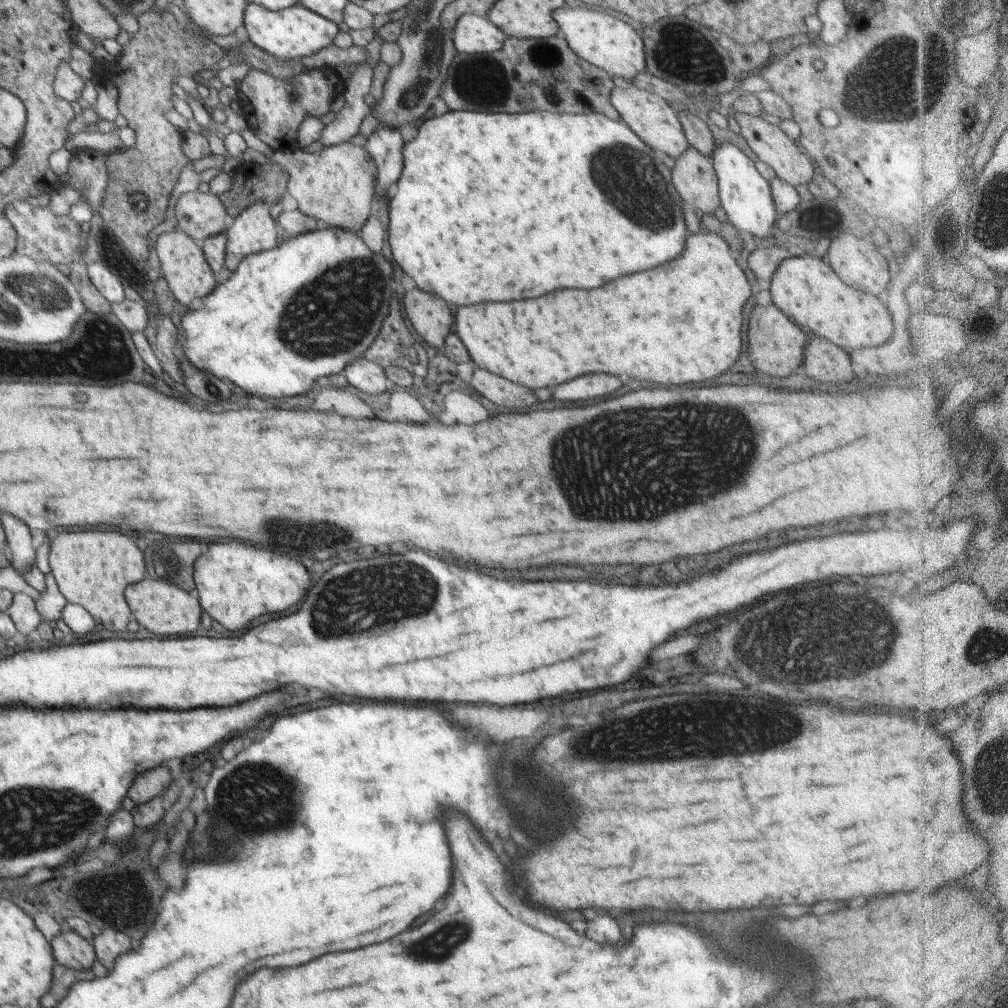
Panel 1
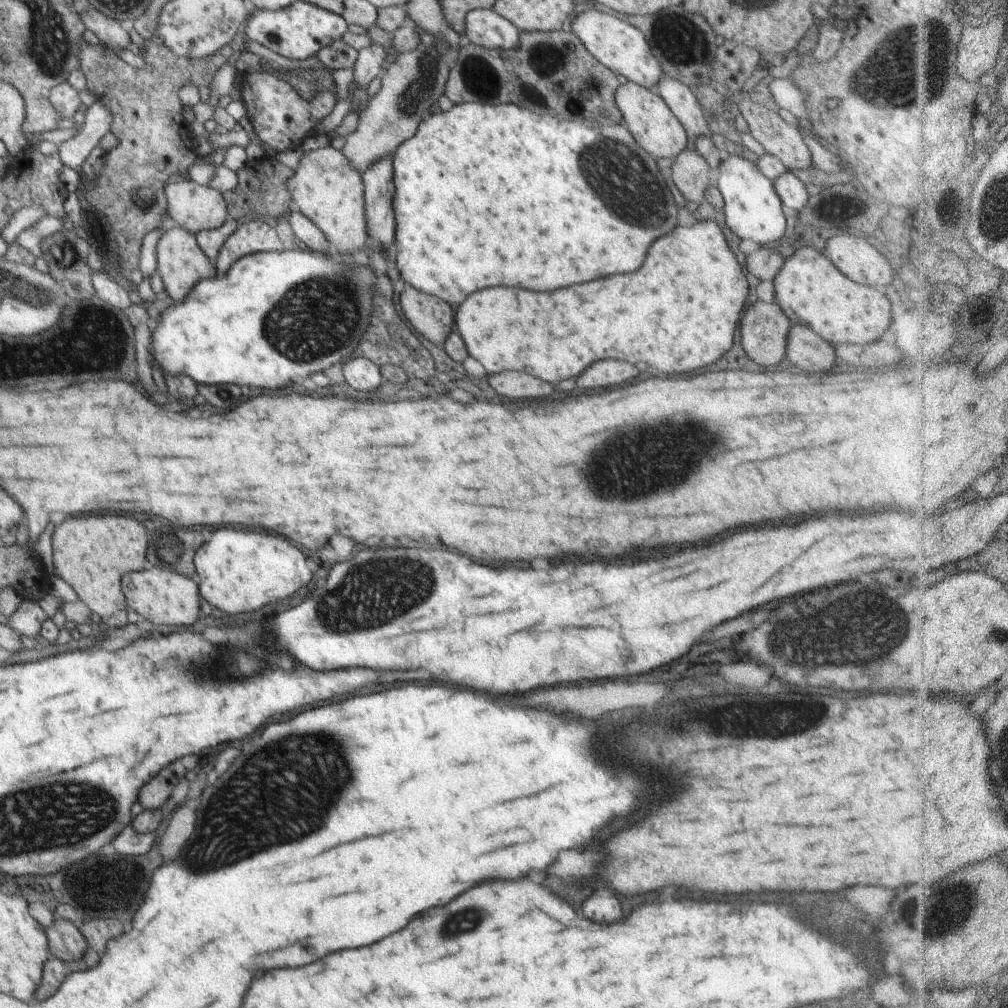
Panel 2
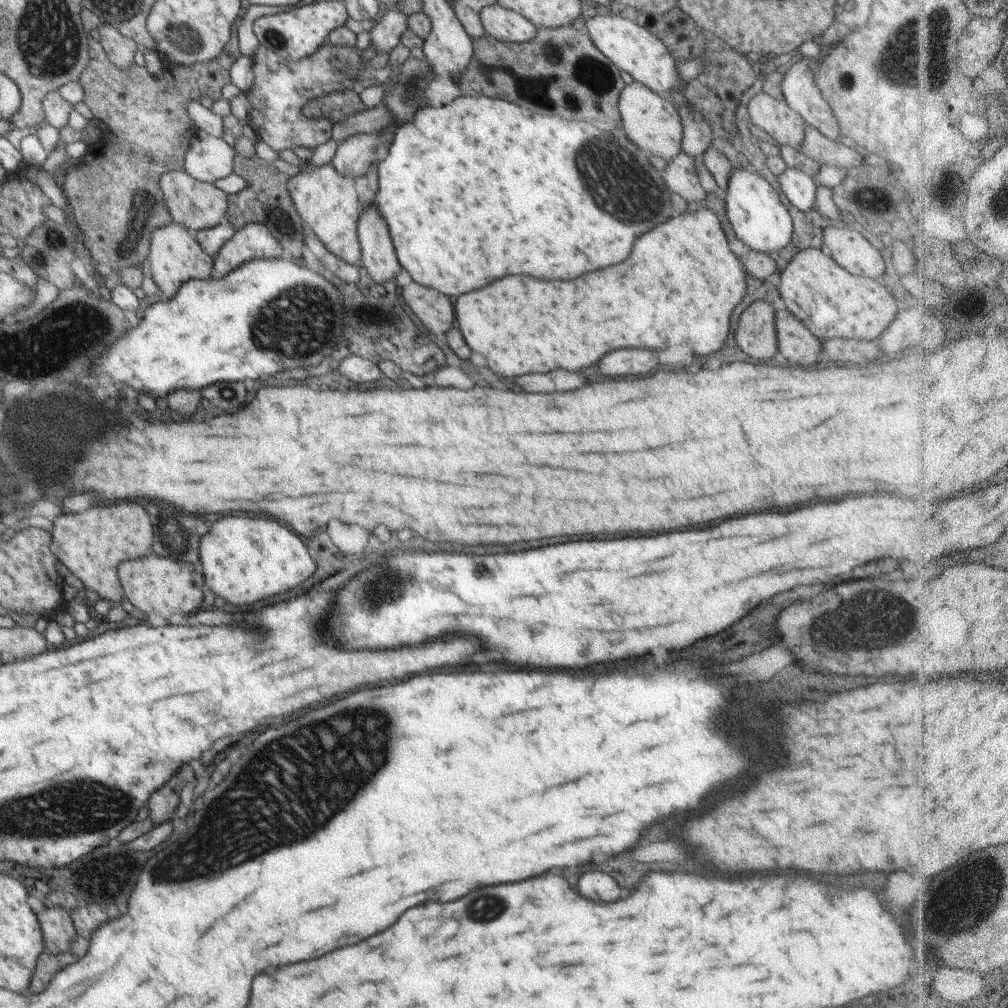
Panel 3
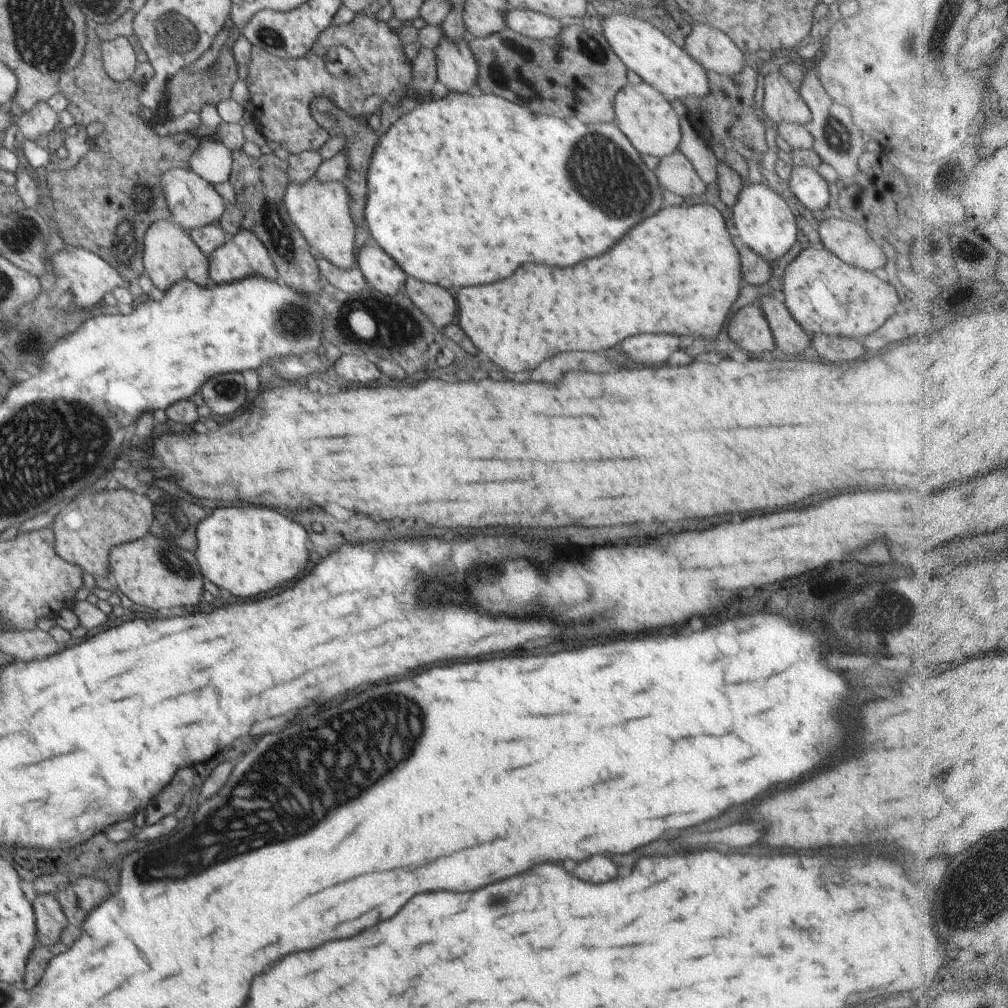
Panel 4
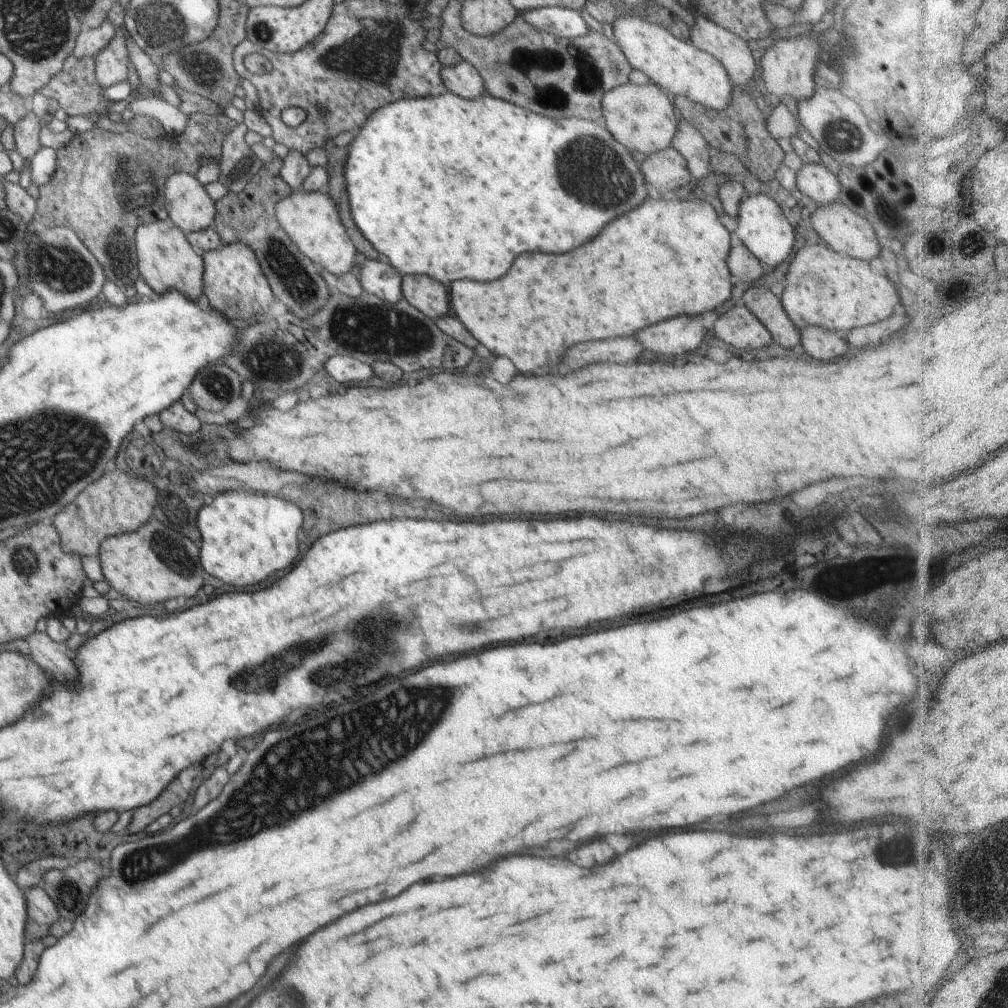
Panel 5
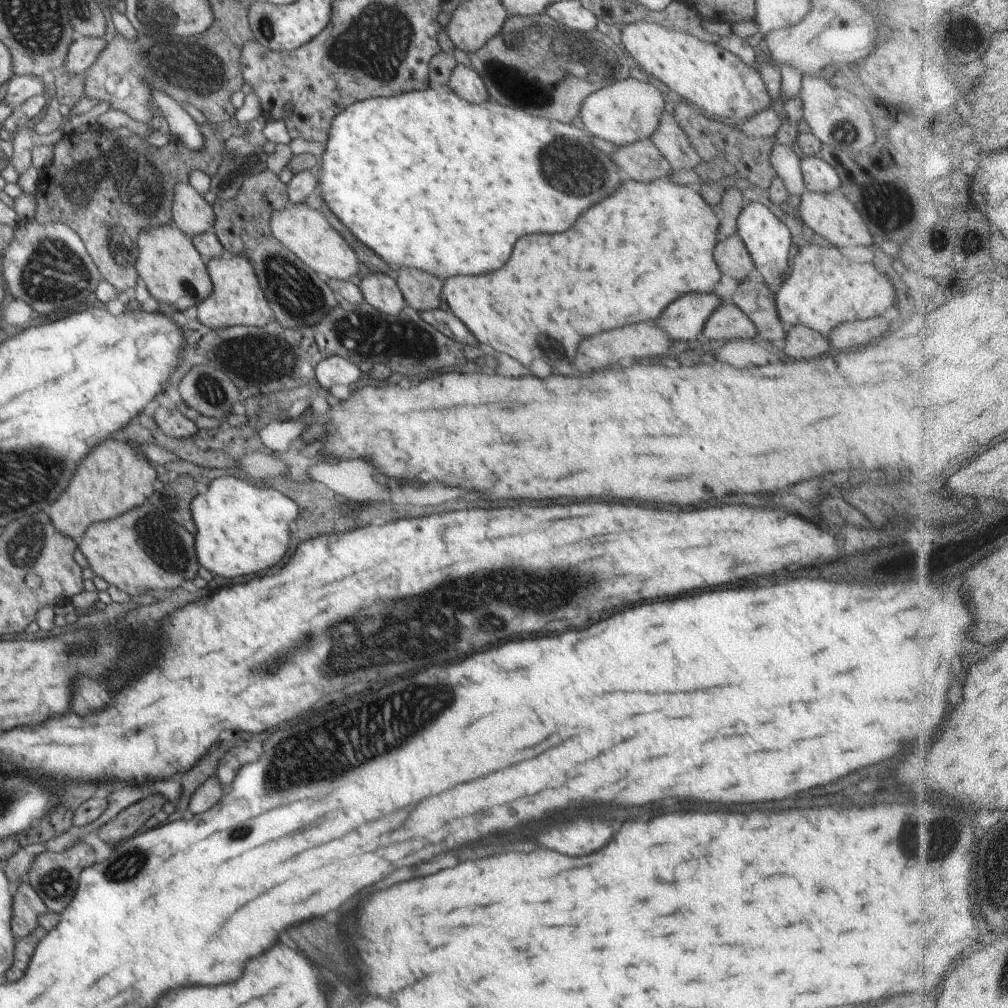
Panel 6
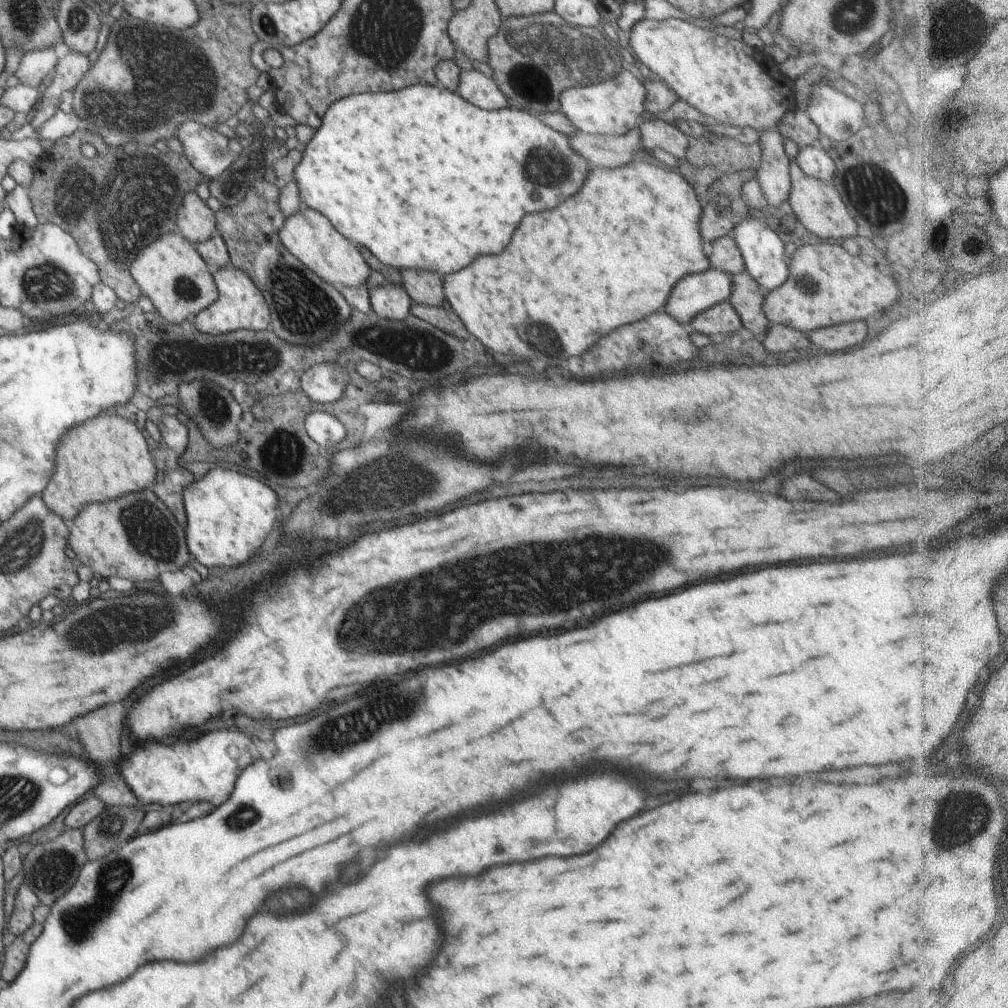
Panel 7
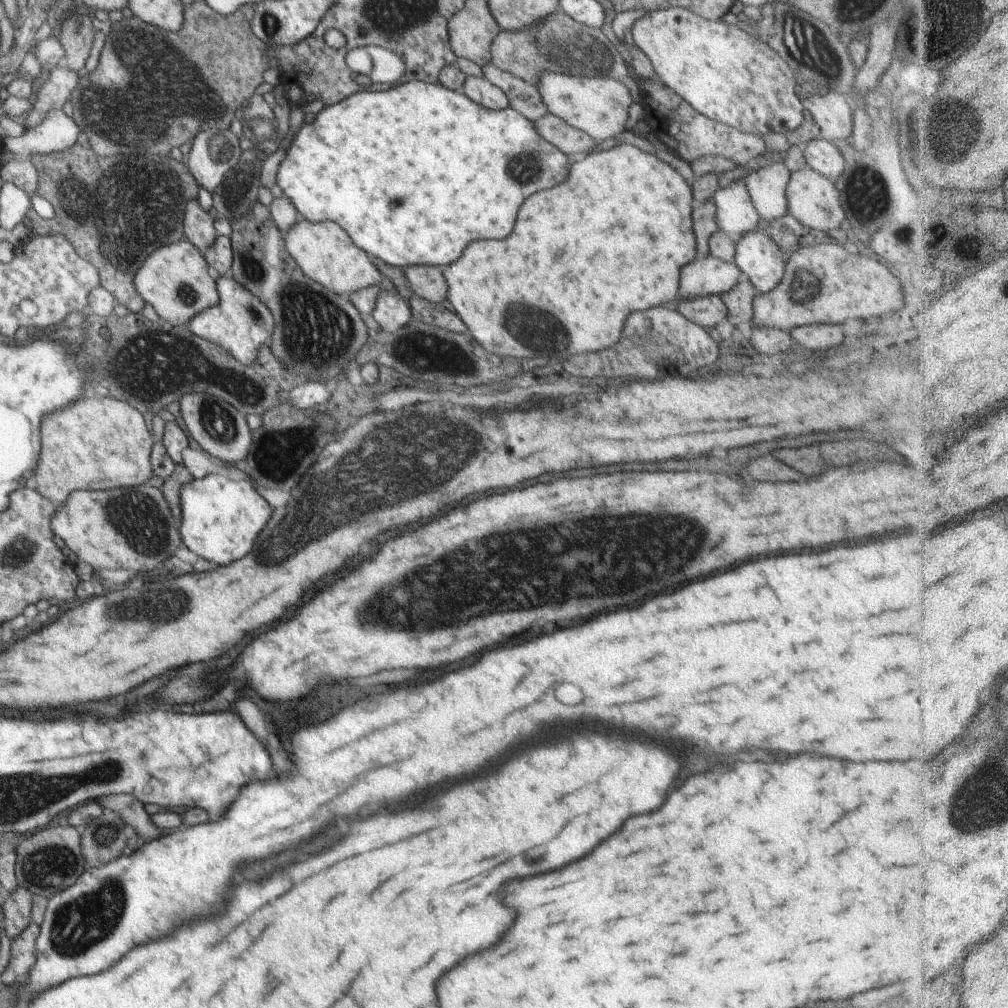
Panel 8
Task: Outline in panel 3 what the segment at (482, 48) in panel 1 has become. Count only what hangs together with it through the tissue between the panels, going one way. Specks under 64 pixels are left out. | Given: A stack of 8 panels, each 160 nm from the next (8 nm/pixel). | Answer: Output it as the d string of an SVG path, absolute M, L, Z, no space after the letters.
M497 4L484 8L480 20L486 35L502 42L530 42L536 38L538 28L528 18Z

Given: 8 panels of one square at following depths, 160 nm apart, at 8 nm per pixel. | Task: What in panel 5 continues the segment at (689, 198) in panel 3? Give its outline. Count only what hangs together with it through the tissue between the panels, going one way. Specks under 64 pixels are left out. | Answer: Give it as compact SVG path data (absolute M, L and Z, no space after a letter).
M672 146L652 153L641 166L645 182L661 193L671 194L694 181L686 159Z

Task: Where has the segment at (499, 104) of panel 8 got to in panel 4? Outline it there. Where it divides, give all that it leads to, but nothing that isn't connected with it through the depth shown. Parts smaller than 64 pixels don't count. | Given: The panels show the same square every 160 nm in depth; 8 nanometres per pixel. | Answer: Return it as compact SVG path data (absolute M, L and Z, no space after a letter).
M444 37L434 50L437 67L436 79L444 84L449 92L464 94L474 84L477 84L479 64L467 41L468 39L464 38L454 42Z

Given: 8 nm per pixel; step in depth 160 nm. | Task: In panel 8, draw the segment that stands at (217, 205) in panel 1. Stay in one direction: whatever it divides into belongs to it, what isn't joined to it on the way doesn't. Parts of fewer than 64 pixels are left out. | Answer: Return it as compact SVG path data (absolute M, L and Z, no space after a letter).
M197 199L188 201L183 218L184 239L204 252L218 237L218 232L214 229L214 221L212 215L201 207Z

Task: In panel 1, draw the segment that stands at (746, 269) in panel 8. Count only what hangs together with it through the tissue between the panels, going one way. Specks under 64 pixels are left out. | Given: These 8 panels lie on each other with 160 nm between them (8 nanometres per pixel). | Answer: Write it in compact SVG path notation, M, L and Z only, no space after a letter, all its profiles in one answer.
M724 143L722 146L717 146L712 152L711 158L714 170L717 175L717 186L719 190L719 198L721 202L721 208L727 215L727 221L729 221L734 228L736 228L743 236L756 236L759 238L774 238L774 227L777 224L780 216L776 211L774 200L772 199L771 189L769 182L760 175L760 172L756 169L755 163L742 152L736 146L729 143Z

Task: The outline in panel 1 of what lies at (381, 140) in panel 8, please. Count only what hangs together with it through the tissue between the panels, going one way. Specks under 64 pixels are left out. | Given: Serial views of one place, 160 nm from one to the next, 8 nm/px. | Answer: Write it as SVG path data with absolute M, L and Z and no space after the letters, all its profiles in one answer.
M450 110L440 117L434 116L434 118L429 118L420 126L419 132L409 143L407 142L403 148L403 171L400 178L397 180L393 191L391 192L389 199L389 209L388 209L388 242L390 243L392 254L394 260L398 262L400 268L404 268L404 272L408 276L414 276L418 288L427 291L428 293L438 294L439 298L442 298L449 306L455 308L466 306L466 304L480 304L480 302L512 302L512 300L520 300L520 298L538 298L542 294L548 294L548 292L554 292L554 290L562 290L562 288L596 288L596 286L602 286L604 282L610 282L610 280L616 280L620 276L628 276L628 274L634 274L634 272L640 272L640 270L648 270L648 268L654 268L654 266L660 266L668 260L674 260L682 254L684 250L684 244L686 243L687 227L684 224L684 216L682 216L682 209L676 210L672 200L670 200L670 194L666 190L666 186L670 184L670 176L666 174L666 182L662 178L662 174L656 170L654 162L644 156L648 154L650 158L657 158L662 156L656 151L649 148L648 145L644 144L640 138L623 122L618 120L611 120L607 118L604 114L595 114L594 112L586 112L585 114L567 114L566 112L532 112L527 111L526 113L488 113L487 111L468 111L468 110Z

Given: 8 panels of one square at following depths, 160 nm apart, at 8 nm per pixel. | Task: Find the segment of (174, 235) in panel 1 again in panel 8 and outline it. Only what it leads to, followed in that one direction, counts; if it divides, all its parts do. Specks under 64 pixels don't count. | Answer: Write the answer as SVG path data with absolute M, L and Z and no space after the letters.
M184 239L152 252L136 276L133 276L133 286L142 300L154 308L160 319L172 326L180 326L188 324L199 312L217 305L219 294L214 278L203 252Z

